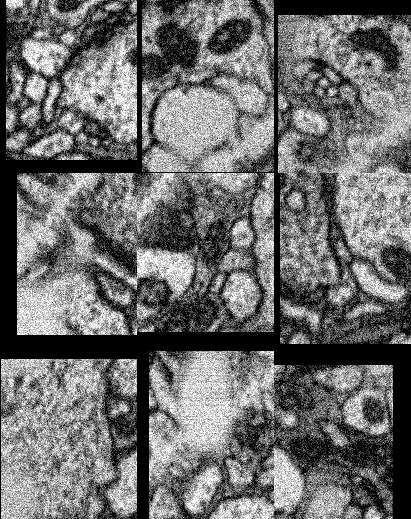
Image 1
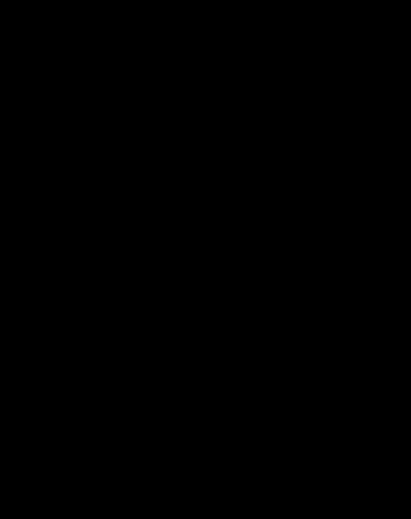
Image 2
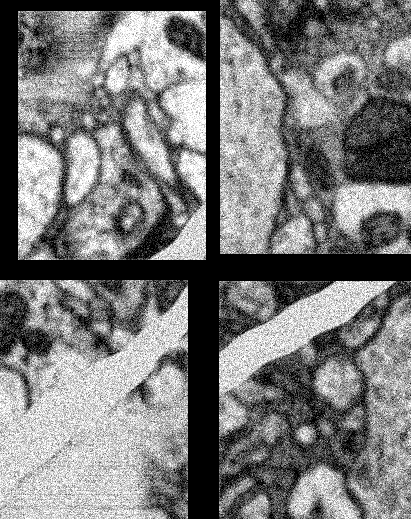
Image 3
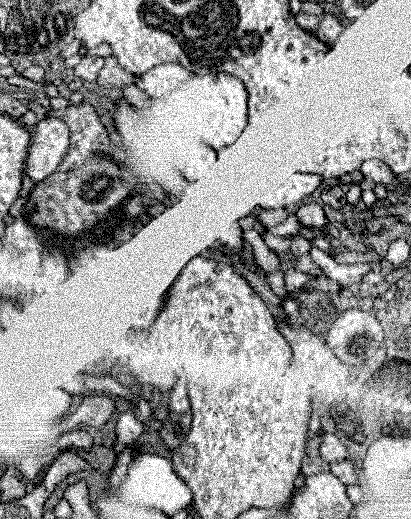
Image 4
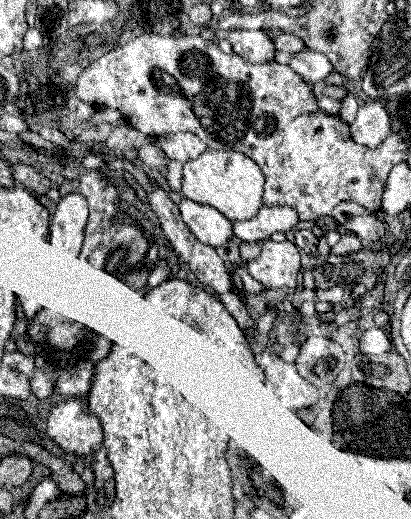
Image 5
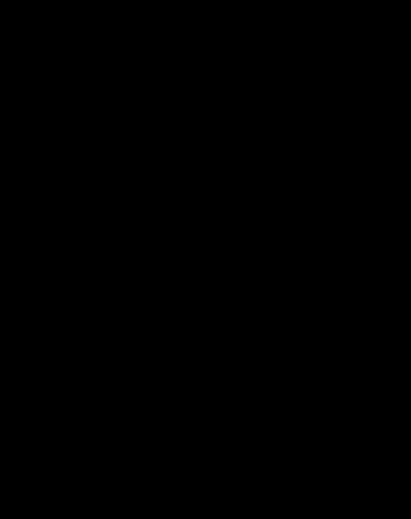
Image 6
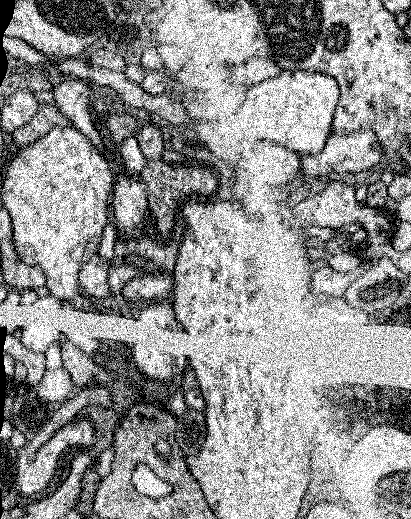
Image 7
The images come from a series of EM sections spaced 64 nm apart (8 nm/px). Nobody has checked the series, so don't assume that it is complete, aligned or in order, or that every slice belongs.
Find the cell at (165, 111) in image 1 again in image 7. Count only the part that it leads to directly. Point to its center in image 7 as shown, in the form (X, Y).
(297, 110)

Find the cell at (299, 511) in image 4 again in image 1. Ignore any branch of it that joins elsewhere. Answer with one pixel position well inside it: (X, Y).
(240, 293)

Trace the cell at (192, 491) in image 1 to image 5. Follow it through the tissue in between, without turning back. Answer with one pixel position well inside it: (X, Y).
(66, 233)

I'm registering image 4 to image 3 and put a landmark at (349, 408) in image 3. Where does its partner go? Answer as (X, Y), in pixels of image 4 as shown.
(171, 389)

